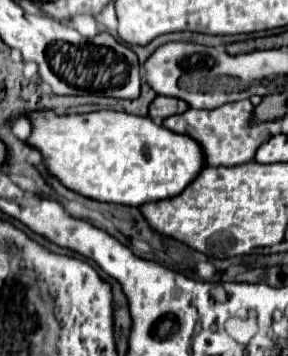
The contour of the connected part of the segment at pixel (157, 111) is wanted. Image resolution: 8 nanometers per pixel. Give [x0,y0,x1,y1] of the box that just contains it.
[150,97,186,121]

